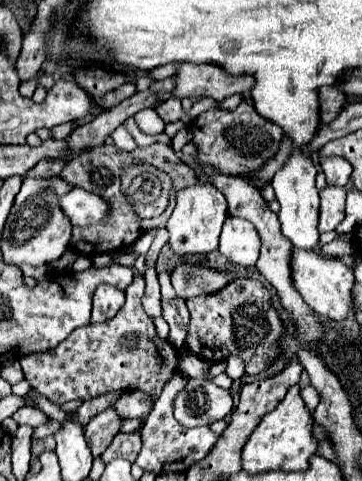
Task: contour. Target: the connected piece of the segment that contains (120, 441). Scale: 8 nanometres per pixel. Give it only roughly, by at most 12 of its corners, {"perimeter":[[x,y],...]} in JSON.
{"perimeter":[[119,433],[101,457],[115,457],[131,461],[141,449],[137,433]]}

